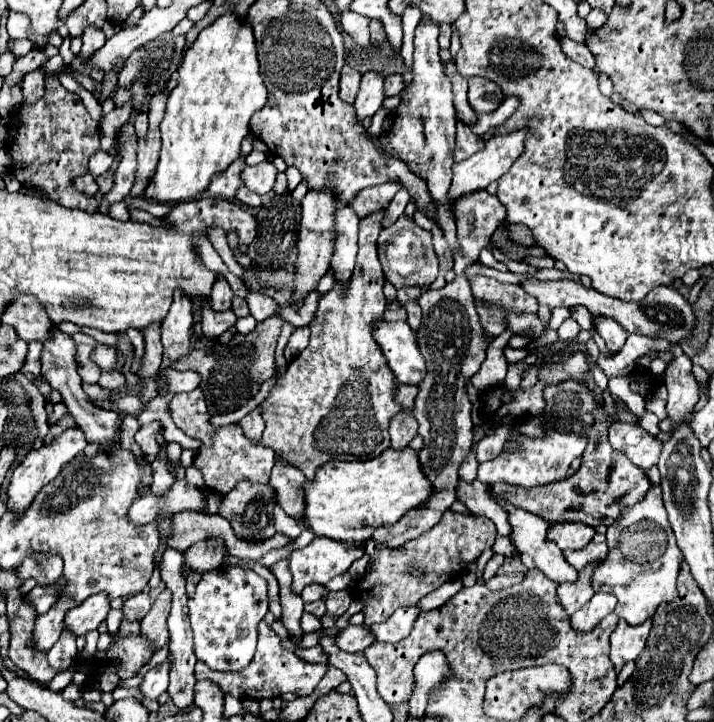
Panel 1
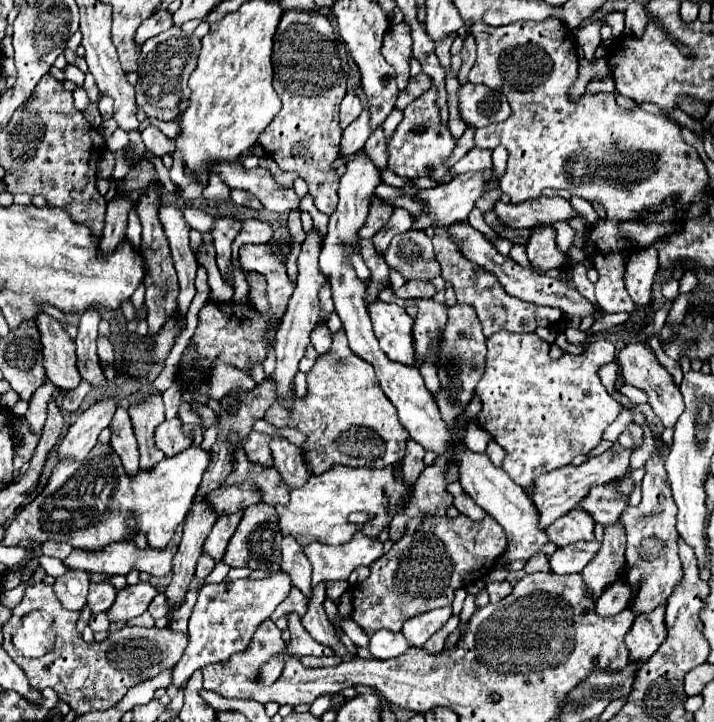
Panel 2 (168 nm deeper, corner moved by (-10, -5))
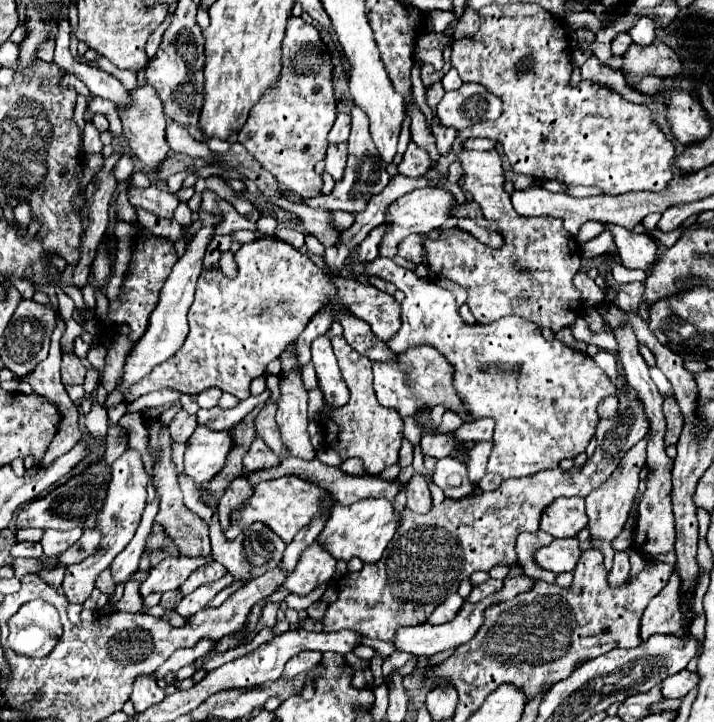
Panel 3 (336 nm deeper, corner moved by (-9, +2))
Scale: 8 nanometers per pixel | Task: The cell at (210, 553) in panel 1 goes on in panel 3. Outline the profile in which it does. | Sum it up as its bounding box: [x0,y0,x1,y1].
[218,474,252,530]

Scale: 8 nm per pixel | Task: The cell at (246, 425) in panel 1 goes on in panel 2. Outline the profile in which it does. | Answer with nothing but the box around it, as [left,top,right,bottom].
[243,431,273,467]

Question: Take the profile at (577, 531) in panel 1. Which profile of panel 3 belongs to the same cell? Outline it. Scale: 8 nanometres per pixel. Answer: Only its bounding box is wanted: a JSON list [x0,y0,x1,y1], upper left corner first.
[540,498,588,538]

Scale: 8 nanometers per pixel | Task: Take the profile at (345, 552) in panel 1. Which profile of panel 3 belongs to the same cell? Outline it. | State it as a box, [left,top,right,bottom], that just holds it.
[318,498,402,562]

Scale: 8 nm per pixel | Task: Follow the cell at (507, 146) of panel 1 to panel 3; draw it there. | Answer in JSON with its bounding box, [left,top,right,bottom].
[378,186,456,258]

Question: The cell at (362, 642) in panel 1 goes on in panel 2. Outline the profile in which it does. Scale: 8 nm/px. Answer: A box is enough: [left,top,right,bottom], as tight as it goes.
[369,629,409,659]

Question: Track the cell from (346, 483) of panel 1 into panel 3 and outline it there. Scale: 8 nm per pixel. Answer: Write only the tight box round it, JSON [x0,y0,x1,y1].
[224,476,332,544]

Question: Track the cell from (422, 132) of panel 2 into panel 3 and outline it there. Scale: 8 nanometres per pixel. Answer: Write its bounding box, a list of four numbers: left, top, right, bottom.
[398,142,430,178]

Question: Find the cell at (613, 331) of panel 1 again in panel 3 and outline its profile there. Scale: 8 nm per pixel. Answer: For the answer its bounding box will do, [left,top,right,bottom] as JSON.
[664,398,684,446]

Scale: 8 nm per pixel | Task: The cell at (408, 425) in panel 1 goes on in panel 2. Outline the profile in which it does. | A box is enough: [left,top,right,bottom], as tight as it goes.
[401,439,425,485]

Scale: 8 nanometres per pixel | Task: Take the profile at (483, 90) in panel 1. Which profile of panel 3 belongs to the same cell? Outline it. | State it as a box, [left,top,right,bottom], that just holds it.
[436,84,502,130]

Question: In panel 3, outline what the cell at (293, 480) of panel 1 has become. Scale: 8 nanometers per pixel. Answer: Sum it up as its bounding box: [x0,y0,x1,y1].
[254,402,286,458]

